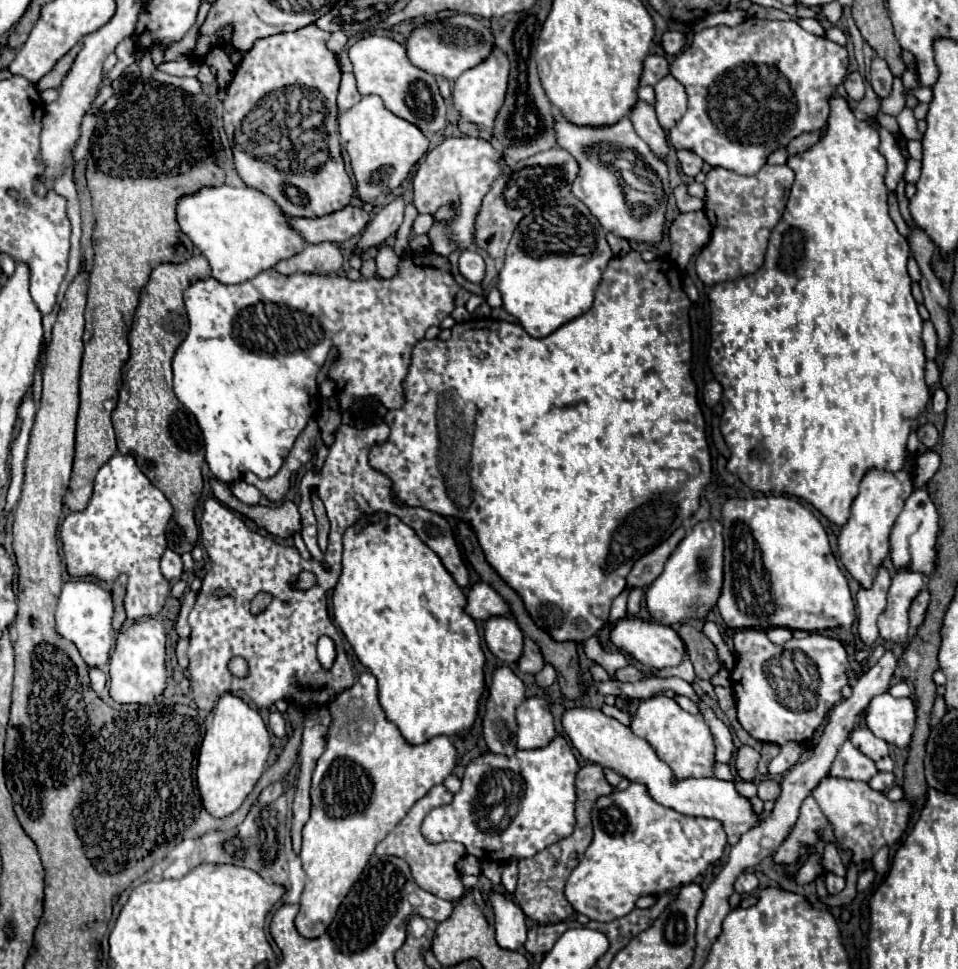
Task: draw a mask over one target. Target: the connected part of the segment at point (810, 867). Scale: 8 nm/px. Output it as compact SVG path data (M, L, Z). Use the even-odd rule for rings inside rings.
M812 854L812 856L806 860L806 864L798 870L798 874L796 874L796 882L798 882L798 884L808 884L808 882L812 882L820 872L822 872L820 858L818 858L816 854Z

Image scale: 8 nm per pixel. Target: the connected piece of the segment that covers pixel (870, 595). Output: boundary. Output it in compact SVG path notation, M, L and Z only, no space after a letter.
M880 568L874 586L870 590L860 588L856 596L858 604L858 634L866 646L874 646L878 642L878 626L876 620L886 608L886 594L890 588L890 574L886 568Z

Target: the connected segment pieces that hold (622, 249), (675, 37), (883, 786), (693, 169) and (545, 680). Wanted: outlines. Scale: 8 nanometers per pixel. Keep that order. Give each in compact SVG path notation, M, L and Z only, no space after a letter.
M608 234L608 244L610 244L614 256L618 256L618 258L622 258L622 256L626 256L626 252L630 252L628 242L622 240L622 238L616 238L616 236L612 236L612 234Z
M666 32L664 38L662 38L662 46L666 50L666 54L670 56L676 56L682 52L682 48L686 46L686 36L682 32Z
M878 772L868 784L878 792L886 792L894 786L894 774L892 772Z
M685 149L678 150L677 158L686 175L695 177L702 171L704 161L695 153Z
M544 664L544 668L536 674L536 684L538 684L540 688L552 686L554 680L556 680L556 670L554 670L550 664Z

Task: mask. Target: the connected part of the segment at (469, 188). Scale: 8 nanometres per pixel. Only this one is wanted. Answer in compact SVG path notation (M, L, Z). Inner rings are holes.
M446 138L440 146L426 154L426 160L420 164L414 176L414 206L420 214L432 214L446 204L456 206L458 216L450 220L450 224L436 222L430 228L430 250L448 256L452 252L452 244L458 250L468 250L474 244L474 220L478 216L478 208L482 198L492 188L494 180L502 174L502 152L498 152L484 138Z

